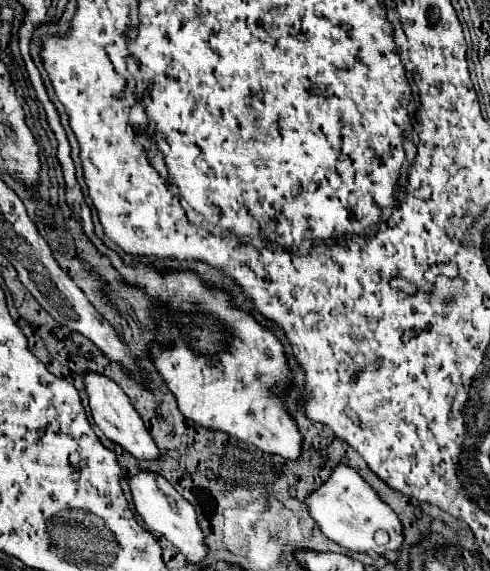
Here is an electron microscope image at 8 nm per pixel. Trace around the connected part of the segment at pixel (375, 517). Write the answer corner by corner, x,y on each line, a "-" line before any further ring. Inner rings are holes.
342,464
336,466
330,478
324,480
312,494
308,494
306,506
308,506
308,512
312,514
312,520
318,522
322,534
346,550
386,554
388,550
396,552
402,544
400,518
394,514
394,510
388,504
384,504
378,498
378,494
360,478
360,474
348,466
342,466
-
378,528
386,530
390,536
386,546
378,546
374,542
374,532

